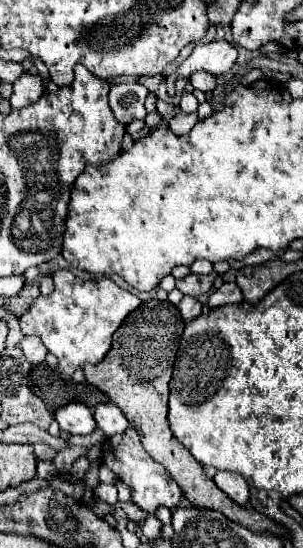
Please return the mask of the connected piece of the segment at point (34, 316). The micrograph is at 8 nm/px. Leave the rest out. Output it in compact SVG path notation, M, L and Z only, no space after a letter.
M70 271L54 273L54 291L48 297L38 297L20 317L24 335L38 335L46 349L58 357L58 367L64 379L84 363L98 363L108 351L114 331L124 317L140 305L140 299L126 289L120 289L112 279L82 281Z

